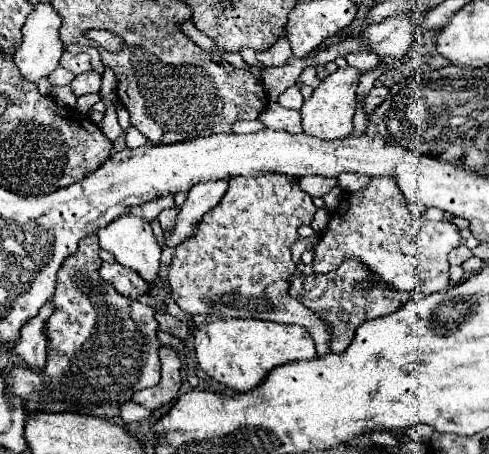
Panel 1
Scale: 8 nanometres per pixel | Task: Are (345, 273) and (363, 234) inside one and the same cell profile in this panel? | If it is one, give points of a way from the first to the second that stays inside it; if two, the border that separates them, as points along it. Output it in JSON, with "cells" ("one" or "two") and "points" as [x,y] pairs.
{"cells":"two","points":[[314,272],[320,274],[330,273],[335,271],[345,259],[357,259],[371,273],[379,277],[389,289],[414,294]]}

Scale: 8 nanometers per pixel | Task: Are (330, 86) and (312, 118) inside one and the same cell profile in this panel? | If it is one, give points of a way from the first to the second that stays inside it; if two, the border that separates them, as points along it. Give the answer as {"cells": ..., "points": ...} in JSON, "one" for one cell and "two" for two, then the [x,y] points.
{"cells":"one","points":[[329,106]]}

